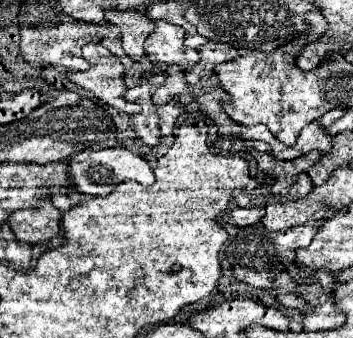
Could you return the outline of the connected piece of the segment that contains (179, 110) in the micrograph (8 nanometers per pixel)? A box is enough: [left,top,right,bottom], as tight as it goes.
[157,101,187,135]

